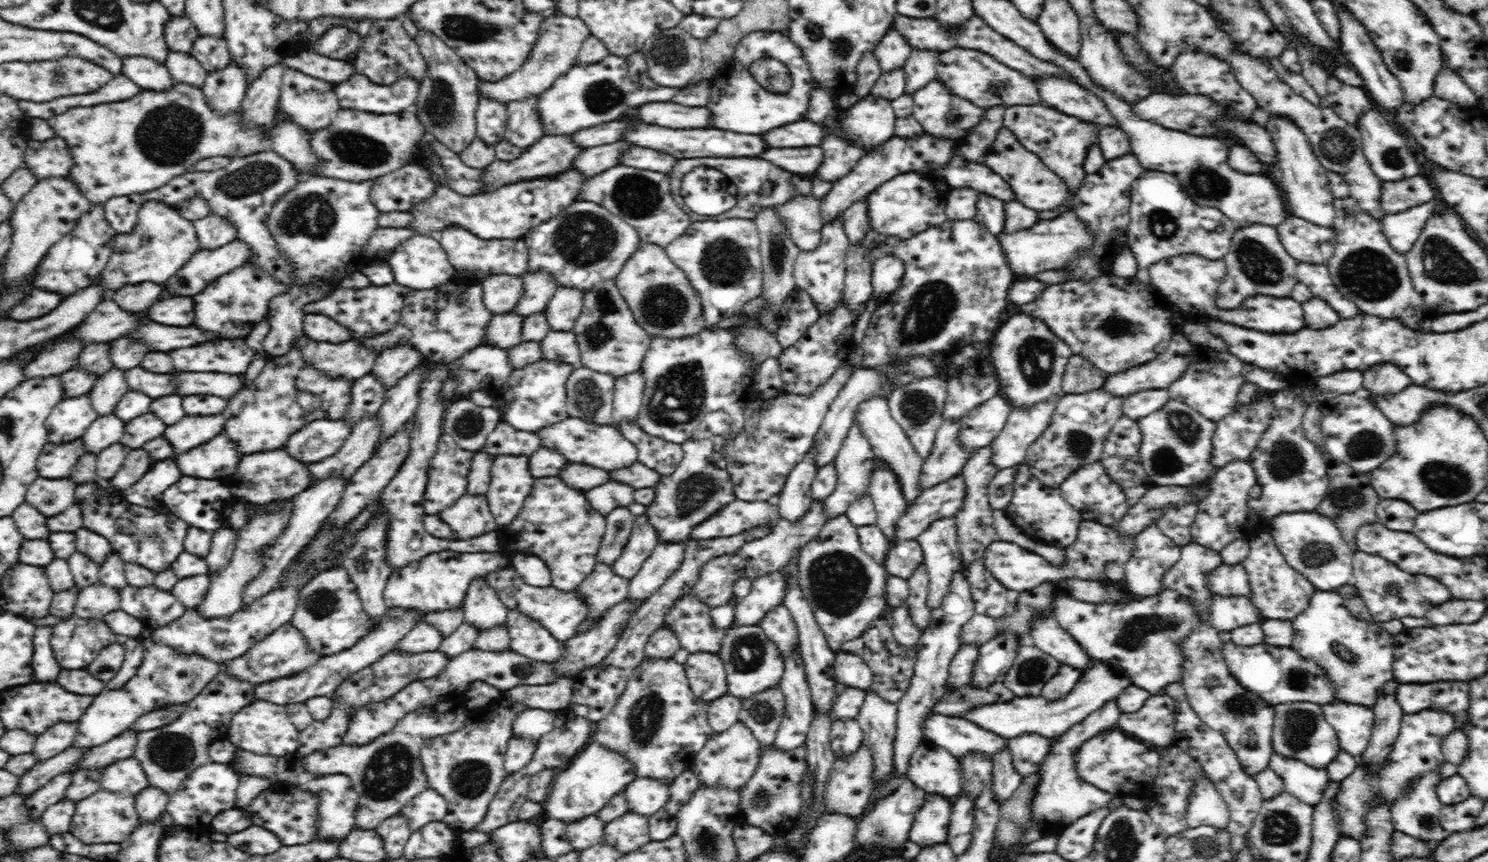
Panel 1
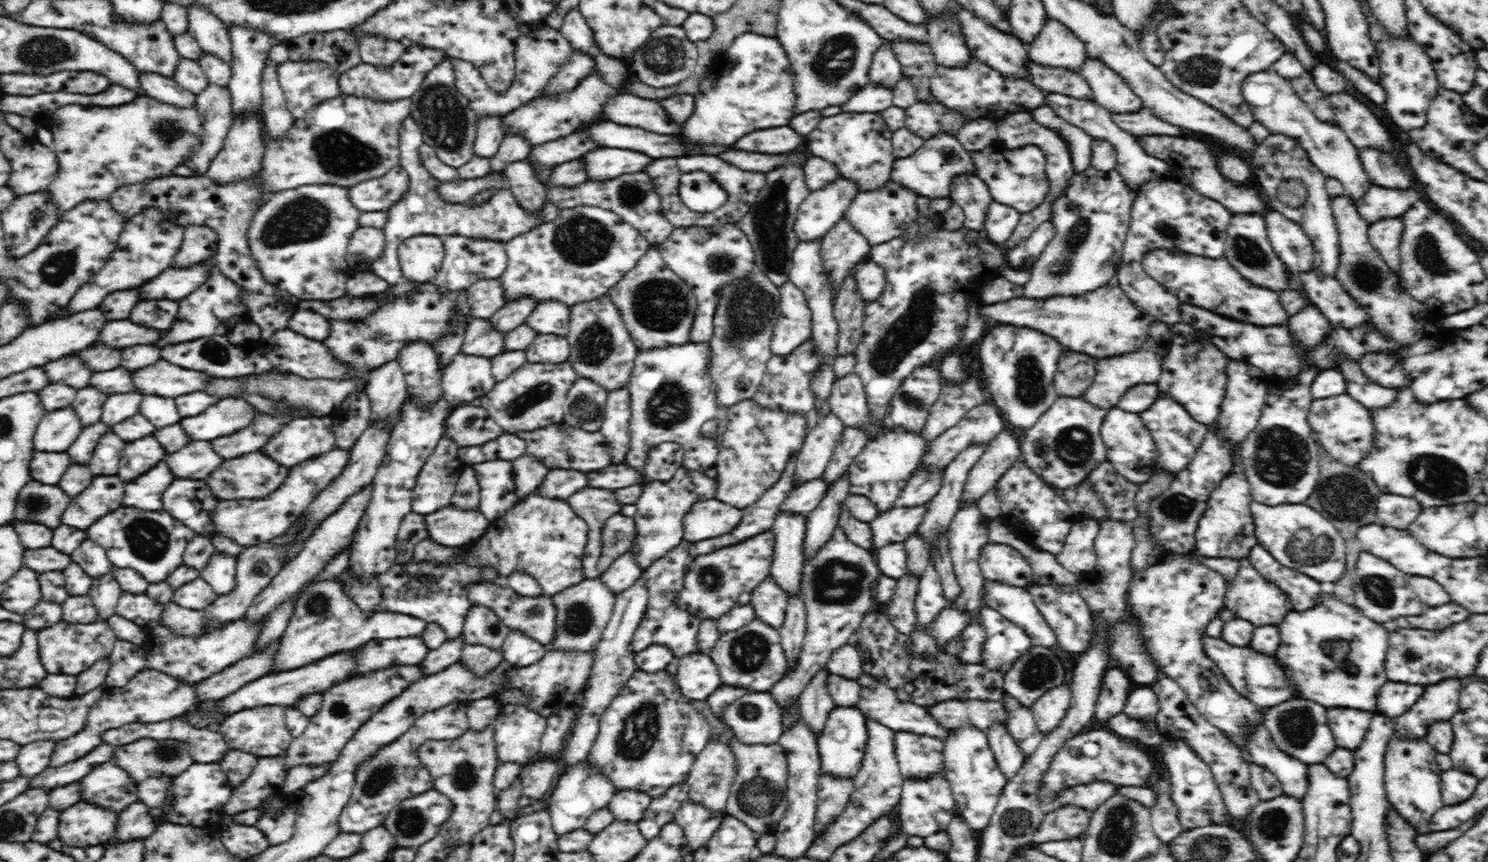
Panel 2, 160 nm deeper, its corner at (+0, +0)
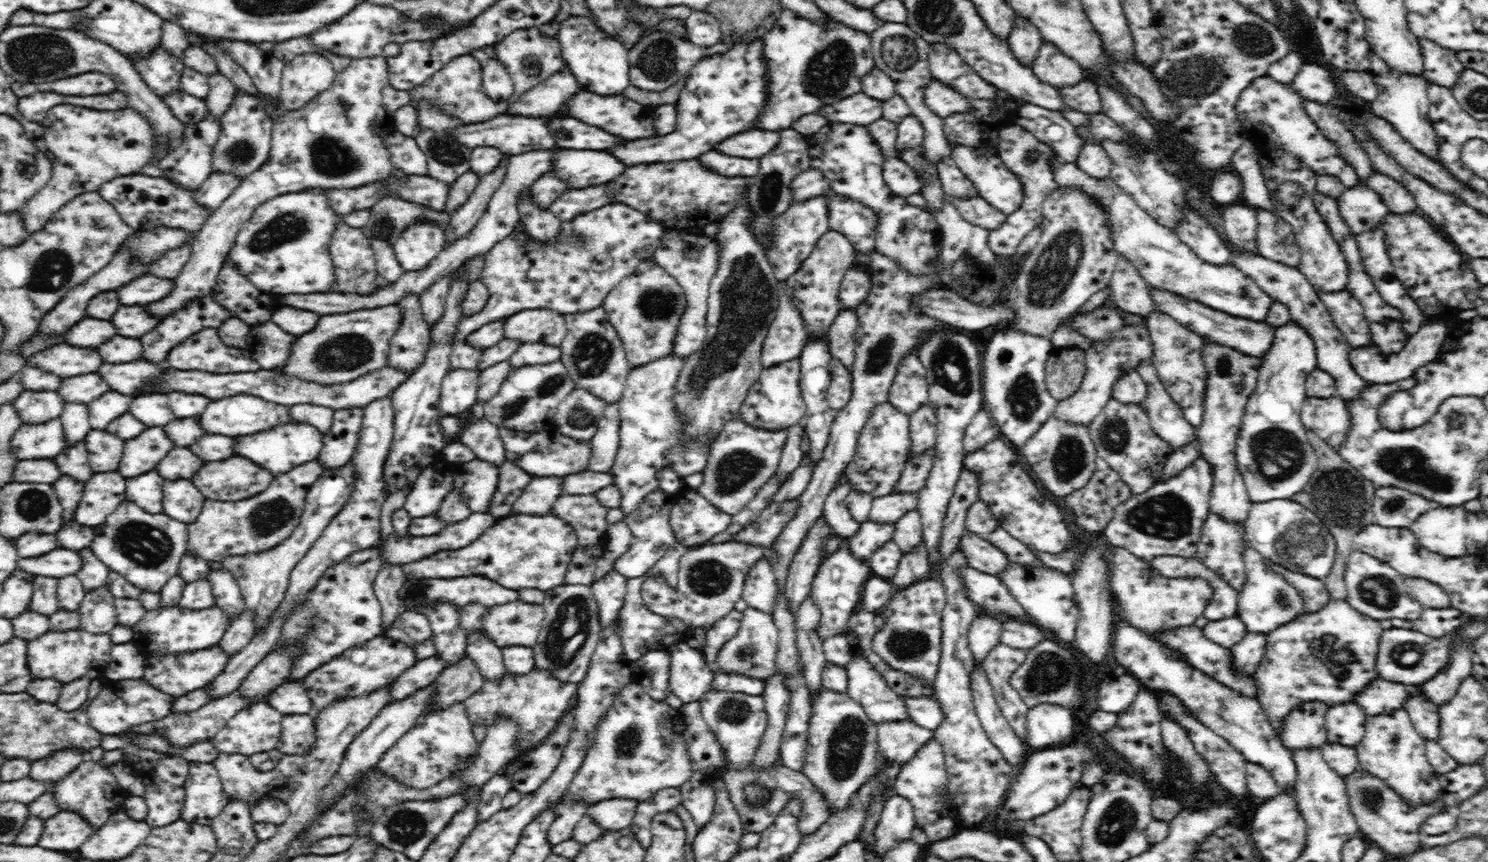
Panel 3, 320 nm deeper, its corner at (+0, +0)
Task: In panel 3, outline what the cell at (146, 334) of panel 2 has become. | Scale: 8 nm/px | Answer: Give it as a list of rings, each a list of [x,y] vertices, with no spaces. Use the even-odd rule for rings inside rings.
[[[86,317],[76,322],[66,333],[66,343],[91,349],[118,336],[116,327],[106,320]]]

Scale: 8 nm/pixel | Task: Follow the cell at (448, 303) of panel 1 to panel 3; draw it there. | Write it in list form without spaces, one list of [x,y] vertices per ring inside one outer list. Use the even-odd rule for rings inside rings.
[[[398,304],[332,316],[324,315],[310,334],[298,336],[294,340],[287,365],[273,371],[325,386],[356,380],[388,365],[389,342],[400,330],[400,324],[402,313]]]

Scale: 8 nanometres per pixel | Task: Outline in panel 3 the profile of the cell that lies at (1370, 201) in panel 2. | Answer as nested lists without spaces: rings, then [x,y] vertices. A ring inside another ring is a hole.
[[[1358,184],[1355,187],[1344,189],[1344,192],[1337,198],[1337,202],[1339,203],[1342,218],[1356,235],[1374,229],[1379,220],[1390,213],[1379,194],[1375,190],[1368,188],[1366,184]]]

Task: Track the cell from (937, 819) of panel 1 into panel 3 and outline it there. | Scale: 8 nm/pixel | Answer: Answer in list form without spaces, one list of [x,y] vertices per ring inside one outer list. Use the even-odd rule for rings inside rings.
[[[932,738],[928,740],[906,766],[901,766],[900,773],[895,780],[896,795],[908,800],[914,808],[914,821],[918,827],[934,822],[939,818],[955,817],[953,799],[947,789],[949,775],[946,769],[946,760],[943,747]]]

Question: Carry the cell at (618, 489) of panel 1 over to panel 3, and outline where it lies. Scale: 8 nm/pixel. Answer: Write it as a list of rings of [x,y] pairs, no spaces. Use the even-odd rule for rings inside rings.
[[[594,494],[580,495],[560,495],[551,508],[551,514],[565,520],[578,537],[578,543],[575,544],[575,551],[567,566],[567,573],[564,577],[564,584],[584,584],[589,586],[593,583],[593,574],[596,570],[596,561],[603,555],[607,543],[606,532],[608,521],[605,506],[602,506]]]

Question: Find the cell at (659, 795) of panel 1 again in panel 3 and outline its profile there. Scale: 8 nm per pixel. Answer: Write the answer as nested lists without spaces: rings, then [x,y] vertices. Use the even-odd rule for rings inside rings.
[[[612,798],[590,805],[586,815],[605,832],[620,830],[632,824],[638,804],[634,800]]]

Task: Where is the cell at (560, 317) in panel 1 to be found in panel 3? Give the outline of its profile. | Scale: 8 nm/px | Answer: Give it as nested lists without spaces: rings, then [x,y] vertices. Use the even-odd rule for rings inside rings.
[[[547,308],[521,310],[504,322],[504,339],[522,343],[542,342],[548,346],[560,346],[566,334],[564,315]]]

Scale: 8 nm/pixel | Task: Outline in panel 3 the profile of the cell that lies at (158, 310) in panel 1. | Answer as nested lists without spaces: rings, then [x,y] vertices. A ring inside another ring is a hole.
[[[122,305],[117,308],[117,311],[109,322],[116,327],[119,336],[126,338],[139,340],[162,322],[162,319],[152,317],[142,305]]]

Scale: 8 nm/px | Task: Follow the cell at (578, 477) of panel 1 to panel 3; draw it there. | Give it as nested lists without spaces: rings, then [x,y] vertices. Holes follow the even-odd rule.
[[[538,476],[513,502],[511,514],[546,514],[561,494],[562,476]]]

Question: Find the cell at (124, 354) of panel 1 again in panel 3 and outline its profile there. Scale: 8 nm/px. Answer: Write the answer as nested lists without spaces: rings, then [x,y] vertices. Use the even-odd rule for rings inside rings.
[[[66,342],[49,346],[27,358],[28,366],[41,368],[60,378],[96,373],[104,363],[97,349],[72,346]]]

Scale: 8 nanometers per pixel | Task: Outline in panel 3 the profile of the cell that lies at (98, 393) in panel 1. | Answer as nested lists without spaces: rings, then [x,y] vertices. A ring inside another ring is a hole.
[[[66,403],[59,419],[69,445],[85,440],[85,436],[93,429],[89,423],[88,404]]]

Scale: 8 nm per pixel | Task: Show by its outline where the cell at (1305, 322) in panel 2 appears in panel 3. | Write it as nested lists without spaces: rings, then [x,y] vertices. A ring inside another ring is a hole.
[[[1298,323],[1276,327],[1269,351],[1262,357],[1256,390],[1250,394],[1236,437],[1235,457],[1253,503],[1290,499],[1306,486],[1318,468],[1316,456],[1301,421],[1307,376],[1318,369],[1314,341]]]

